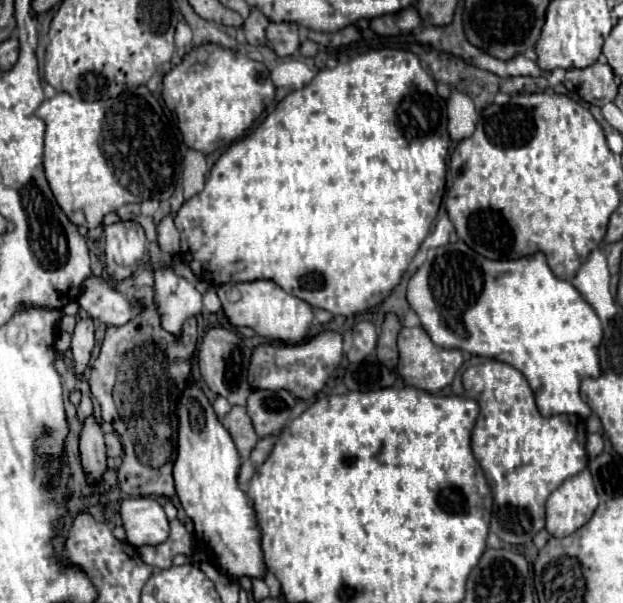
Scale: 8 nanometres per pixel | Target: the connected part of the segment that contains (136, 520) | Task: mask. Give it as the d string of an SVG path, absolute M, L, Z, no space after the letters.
M127 498L121 502L123 528L127 542L133 546L161 544L169 536L169 522L155 498Z

